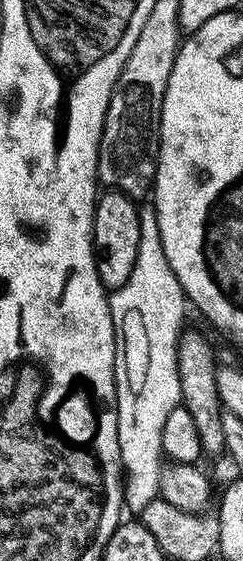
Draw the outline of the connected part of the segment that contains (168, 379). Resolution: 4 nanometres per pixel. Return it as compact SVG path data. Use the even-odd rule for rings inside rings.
M142 201L140 214L139 249L131 278L123 286L112 289L109 309L115 330L115 390L117 391L117 433L123 476L123 504L131 513L139 514L147 502L158 499L159 474L163 467L163 426L167 426L167 414L182 403L179 370L177 369L177 342L183 331L187 297L179 278L171 270L170 262L163 251L162 235L159 234L157 207L150 201Z

